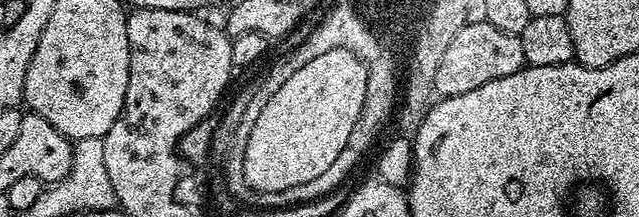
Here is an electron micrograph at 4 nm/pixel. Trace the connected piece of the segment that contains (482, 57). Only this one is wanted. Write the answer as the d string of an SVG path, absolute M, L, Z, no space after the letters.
M486 20L465 24L448 44L444 59L437 68L433 92L439 98L468 95L468 91L476 91L476 87L484 87L484 83L492 83L492 79L504 79L504 75L512 75L525 65L524 47L519 34L500 31Z

